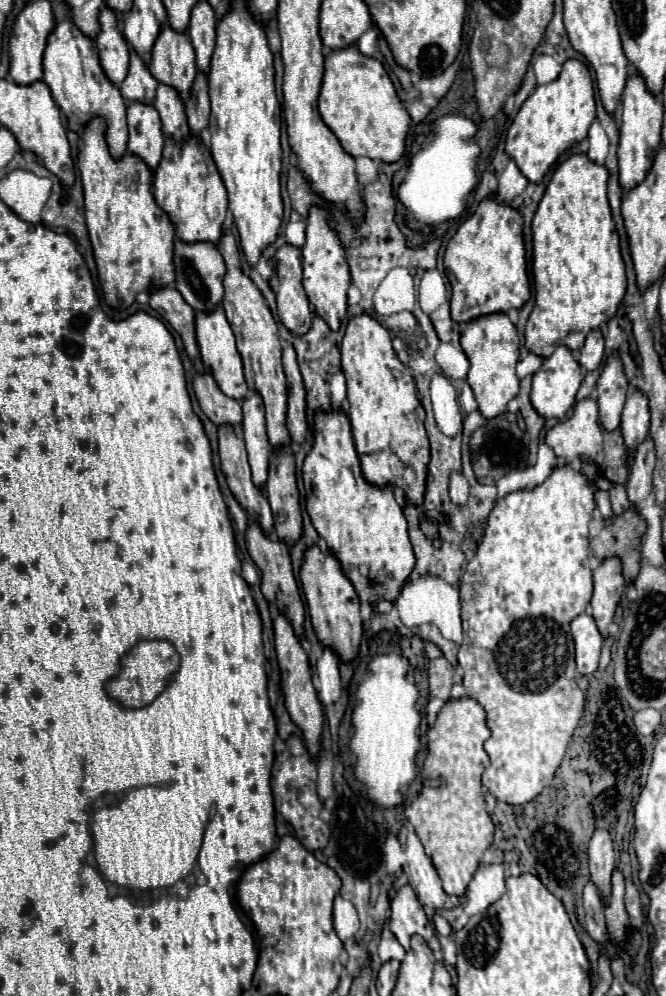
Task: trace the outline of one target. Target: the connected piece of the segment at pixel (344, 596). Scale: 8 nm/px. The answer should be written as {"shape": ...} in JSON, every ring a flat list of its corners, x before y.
{"shape":[[311,545,305,551,299,577,301,577,303,593,307,599,311,623,313,623,313,629,315,629,319,641,323,645,329,643,329,647,333,647,333,651,337,651,337,655,343,661,351,661,357,655,359,641,363,635,363,621,359,615,361,601,357,597,351,581,345,577,339,559,329,551,323,553,319,549,319,545]]}

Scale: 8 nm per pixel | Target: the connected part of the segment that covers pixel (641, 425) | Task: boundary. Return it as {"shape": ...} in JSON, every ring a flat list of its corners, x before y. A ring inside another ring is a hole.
{"shape":[[631,389,627,393,625,409,621,415,621,431,625,445,633,455,637,443,641,443,641,439,645,439,649,433,649,399,639,389]]}

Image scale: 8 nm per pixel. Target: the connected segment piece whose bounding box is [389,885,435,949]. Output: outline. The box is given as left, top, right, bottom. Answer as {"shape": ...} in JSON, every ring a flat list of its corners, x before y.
{"shape":[[403,885,391,899,389,929,405,949,409,949,409,939,413,933,419,933,425,939,435,935,435,927,427,919,411,885]]}

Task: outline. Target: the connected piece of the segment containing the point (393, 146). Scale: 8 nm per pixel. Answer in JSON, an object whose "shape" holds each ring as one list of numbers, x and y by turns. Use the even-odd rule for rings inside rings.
{"shape":[[355,45,327,53,319,111,325,125,353,157,367,155,371,159,393,163,405,151,405,137,411,125,409,113,397,97,383,63,363,55]]}

